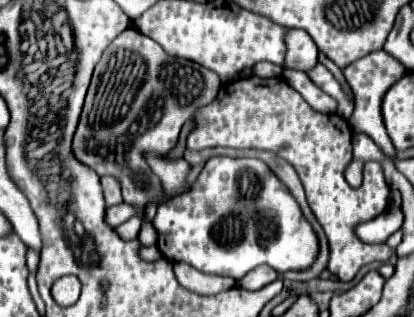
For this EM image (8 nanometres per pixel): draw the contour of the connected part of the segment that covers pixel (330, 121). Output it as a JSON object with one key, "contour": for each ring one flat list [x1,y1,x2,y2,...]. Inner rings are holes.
{"contour":[[253,75,253,76,252,76,252,77,244,77,244,79,238,79,238,81,230,81,230,83,222,83,222,87,220,87,220,93,218,93,218,97,216,97,216,99,214,99,214,101,212,101,212,103,210,103,210,105,208,105,208,107,200,107,200,109,196,109,196,113,194,113,194,115,204,115,204,119,192,119,192,121,194,121,194,129,192,129,192,131,190,131,190,133,188,133,188,149,187,149,187,148,186,148,186,149,185,149,185,152,184,152,184,158,185,158,185,159,186,159,186,160,187,160,187,161,188,161,188,162,189,162,189,163,190,163,190,164,191,164,191,165,195,165,195,164,198,164,198,163,201,163,201,162,207,162,207,161,208,161,208,159,209,159,209,157,210,157,210,158,211,158,211,157,213,157,213,156,217,156,217,155,220,155,220,156,230,156,230,155,226,155,226,149,232,149,232,148,237,148,237,149,241,149,241,148,242,148,242,149,248,149,248,148,250,148,250,147,252,147,252,148,254,148,254,149,261,149,261,150,268,150,268,151,274,151,274,153,278,153,278,155,280,155,280,157,282,157,282,159,286,159,286,161,288,161,288,163,292,163,292,165,294,165,294,169,296,169,296,171,298,171,298,175,300,175,300,179,302,179,302,185,304,185,304,189,306,189,306,197,308,197,308,205,310,205,310,209,312,209,312,213,314,213,314,215,316,215,316,219,318,219,318,221,320,221,320,225,322,225,322,229,324,229,324,231,326,231,326,237,328,237,328,243,330,243,330,263,328,263,328,271,330,271,330,273,332,273,332,275,336,275,336,277,338,277,338,279,340,279,340,281,352,281,352,279,354,279,354,275,356,275,356,273,358,273,358,269,360,269,360,267,362,267,362,265,368,265,368,263,372,263,372,261,380,261,380,263,386,263,386,261,388,261,388,259,390,259,390,257,392,257,392,253,394,253,394,249,392,249,392,247,388,247,388,245,386,245,386,243,382,243,382,245,366,245,366,243,362,243,362,241,360,241,360,239,358,239,358,235,356,235,356,225,360,225,360,223,364,223,364,221,368,221,368,219,374,219,374,217,378,217,378,215,380,215,380,213,382,213,382,211,384,211,384,209,386,209,386,207,388,207,388,195,390,195,390,187,388,187,388,183,386,183,386,179,384,179,384,173,382,173,382,167,380,167,380,165,378,165,378,163,372,163,372,161,368,161,368,163,366,163,366,181,364,181,364,183,362,183,362,185,360,185,360,187,358,187,358,189,354,189,354,187,350,187,350,185,348,185,348,183,346,183,346,179,344,179,344,171,346,171,346,167,348,167,348,165,350,165,350,161,352,161,352,143,350,143,350,125,348,125,348,121,342,121,342,119,340,119,340,115,326,115,326,113,320,113,320,111,314,111,314,109,312,109,312,107,310,107,310,105,308,105,308,103,304,103,304,99,302,99,302,97,300,97,300,93,298,93,298,91,294,91,294,89,293,89,293,88,292,88,292,87,291,87,291,86,289,86,289,85,288,85,288,83,286,83,286,81,285,81,285,79,283,79,283,78,281,78,281,77,278,77,278,79,262,79,262,78,260,78,260,77,258,77,258,76,255,76,255,75],[222,91,232,91,232,93,230,93,230,95,232,95,232,97,234,97,234,99,230,99,230,95,226,95,226,97,228,97,228,99,222,99],[206,147,218,147,218,148,213,148,213,149,206,149],[189,149,196,149,196,151,198,151,198,149,206,149,206,150,203,150,203,151,201,151,201,152,192,152,192,151,190,151,190,150,189,150]]}

